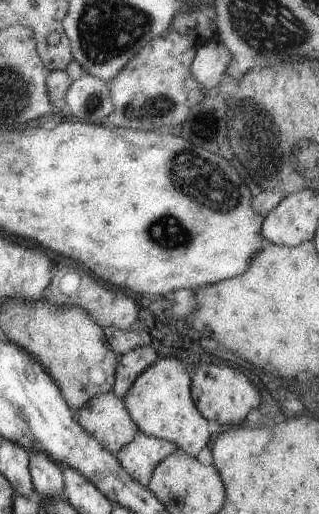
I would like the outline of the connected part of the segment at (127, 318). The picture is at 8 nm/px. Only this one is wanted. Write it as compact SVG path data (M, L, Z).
M60 268L60 270L54 271L52 282L48 283L48 286L44 289L44 298L47 299L48 304L56 308L68 308L68 307L82 307L89 317L98 325L103 328L112 327L115 329L126 330L130 328L130 325L135 321L135 315L138 310L135 310L134 302L132 298L124 296L122 289L112 288L112 286L105 286L98 284L96 278L88 276L88 274L82 274L79 276L80 282L76 292L68 294L62 293L58 286L58 280L61 276L64 276L68 272L68 268Z

